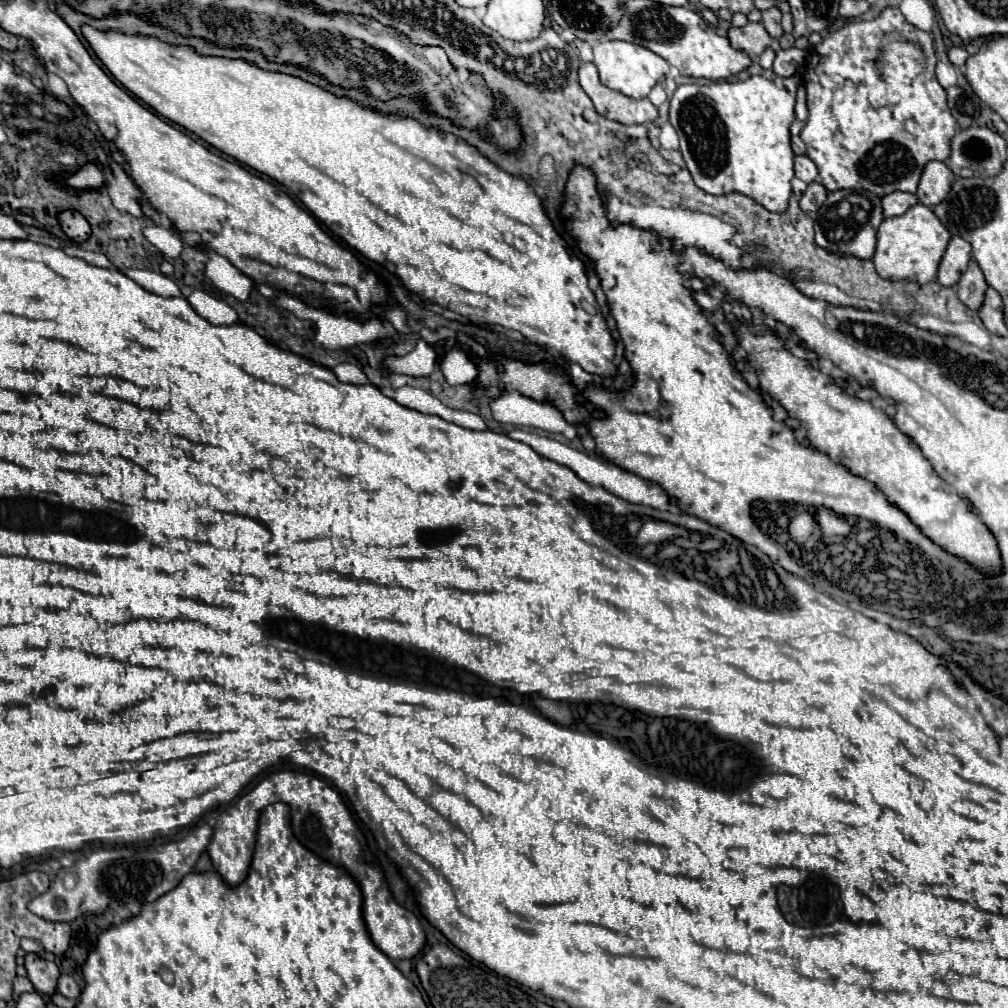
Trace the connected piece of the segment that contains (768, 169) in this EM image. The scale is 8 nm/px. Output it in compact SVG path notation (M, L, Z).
M752 76L746 82L712 82L712 84L684 84L680 86L672 100L670 100L670 124L676 128L680 136L680 152L684 156L684 162L696 182L698 188L702 188L708 194L728 194L728 192L742 192L746 196L752 196L758 204L762 204L770 212L784 212L788 208L788 200L792 194L790 180L794 178L794 152L790 148L790 124L796 120L794 116L794 98L786 92L786 88L778 88L772 80L766 80L762 76Z

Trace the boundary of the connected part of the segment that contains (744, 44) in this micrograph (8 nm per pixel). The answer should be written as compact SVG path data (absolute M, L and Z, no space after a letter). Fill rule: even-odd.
M748 22L748 24L742 26L742 28L734 28L734 26L732 26L732 28L728 30L728 38L730 38L730 42L734 44L734 48L746 50L752 58L758 58L758 56L764 52L764 48L776 44L776 42L770 38L770 34L766 32L766 28L762 28L760 22Z

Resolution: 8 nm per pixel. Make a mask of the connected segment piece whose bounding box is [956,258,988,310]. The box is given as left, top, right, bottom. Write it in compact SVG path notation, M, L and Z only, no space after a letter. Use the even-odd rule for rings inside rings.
M974 258L968 262L968 270L960 276L960 282L956 284L956 288L958 288L960 300L962 300L968 308L972 308L972 310L978 310L978 308L980 308L982 296L984 296L988 284L986 284L984 274L982 274L982 270L980 270L980 266L976 264Z

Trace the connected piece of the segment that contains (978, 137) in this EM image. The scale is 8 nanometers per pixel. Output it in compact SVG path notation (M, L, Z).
M970 126L960 130L952 140L948 168L960 176L996 176L1006 162L1006 142L996 130Z

